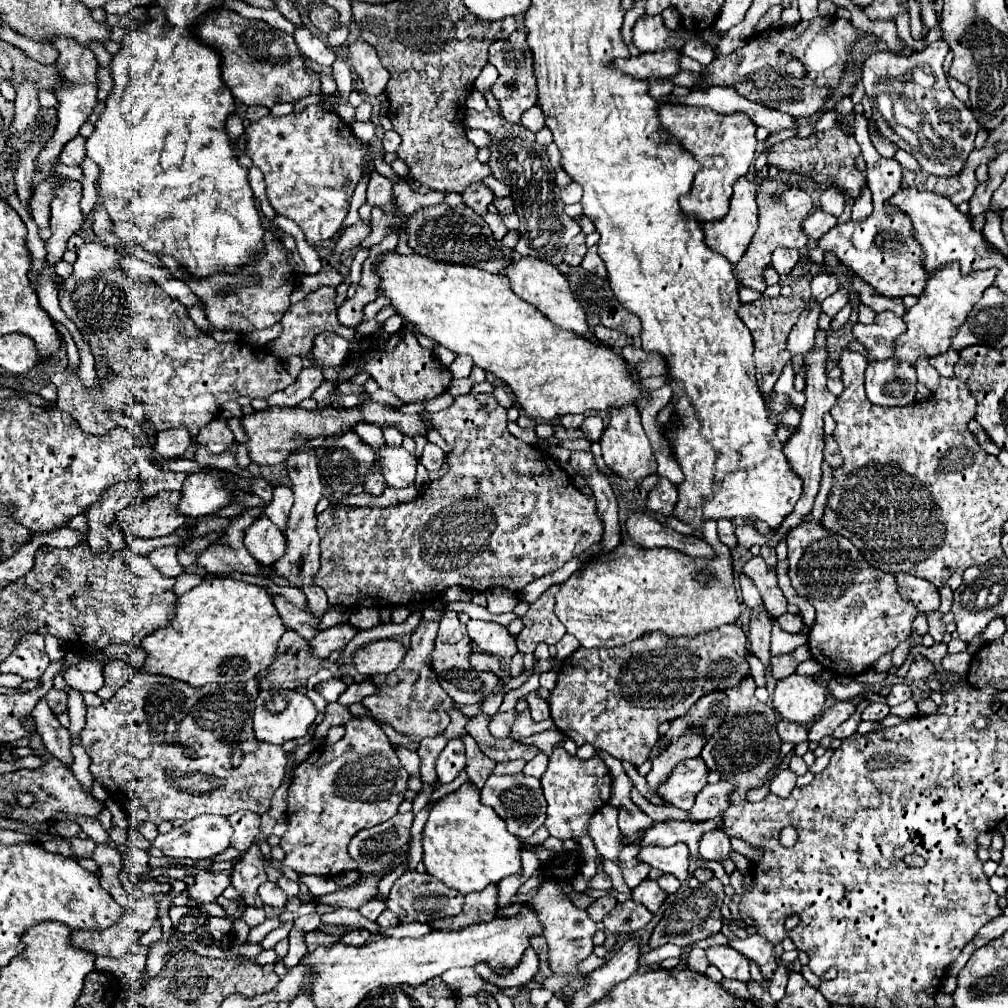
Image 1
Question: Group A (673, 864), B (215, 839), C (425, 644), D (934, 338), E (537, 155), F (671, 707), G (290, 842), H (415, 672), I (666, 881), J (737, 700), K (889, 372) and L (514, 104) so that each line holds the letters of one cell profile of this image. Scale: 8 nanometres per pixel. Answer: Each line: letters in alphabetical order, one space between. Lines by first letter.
A
B
C H
D
E
F
G
I
J
K
L

